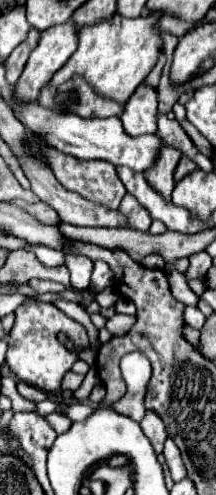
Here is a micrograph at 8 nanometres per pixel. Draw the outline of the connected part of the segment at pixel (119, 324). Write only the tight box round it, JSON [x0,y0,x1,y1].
[107,314,136,336]

